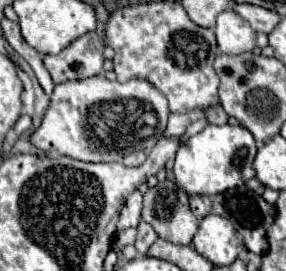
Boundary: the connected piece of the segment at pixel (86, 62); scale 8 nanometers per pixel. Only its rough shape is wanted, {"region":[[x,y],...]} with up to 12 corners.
{"region":[[85,33],[43,63],[55,83],[103,67],[103,39]]}

